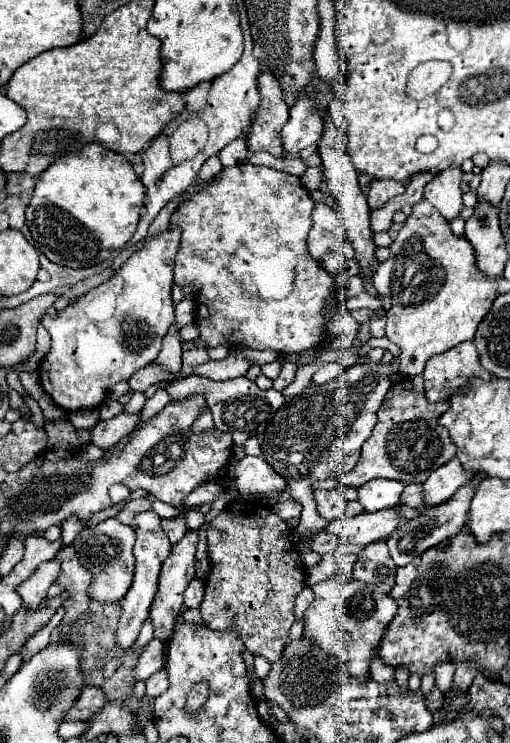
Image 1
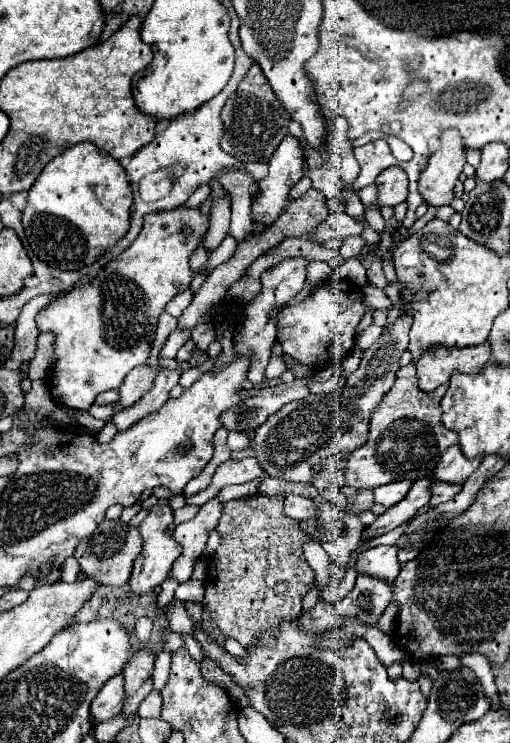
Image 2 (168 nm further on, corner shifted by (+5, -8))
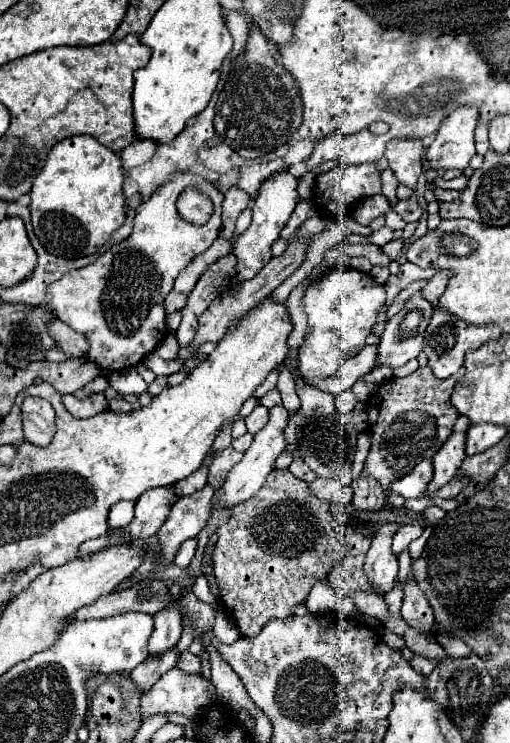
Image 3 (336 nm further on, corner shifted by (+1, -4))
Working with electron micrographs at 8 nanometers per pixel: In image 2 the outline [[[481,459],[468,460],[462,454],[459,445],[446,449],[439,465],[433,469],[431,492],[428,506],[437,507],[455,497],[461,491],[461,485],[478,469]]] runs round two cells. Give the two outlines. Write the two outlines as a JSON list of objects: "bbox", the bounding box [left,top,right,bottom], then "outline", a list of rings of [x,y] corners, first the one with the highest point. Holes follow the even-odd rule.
[{"bbox":[432,445,481,486],"outline":[[[452,445],[451,448],[444,451],[439,465],[433,469],[432,479],[441,481],[443,484],[461,486],[478,469],[480,462],[481,459],[466,459],[460,450],[460,446]]]},{"bbox":[428,480,461,507],"outline":[[[431,480],[431,485],[429,486],[429,492],[431,492],[430,501],[428,501],[428,506],[437,507],[445,501],[455,497],[458,492],[461,491],[461,486],[454,484],[443,484],[441,481]]]}]

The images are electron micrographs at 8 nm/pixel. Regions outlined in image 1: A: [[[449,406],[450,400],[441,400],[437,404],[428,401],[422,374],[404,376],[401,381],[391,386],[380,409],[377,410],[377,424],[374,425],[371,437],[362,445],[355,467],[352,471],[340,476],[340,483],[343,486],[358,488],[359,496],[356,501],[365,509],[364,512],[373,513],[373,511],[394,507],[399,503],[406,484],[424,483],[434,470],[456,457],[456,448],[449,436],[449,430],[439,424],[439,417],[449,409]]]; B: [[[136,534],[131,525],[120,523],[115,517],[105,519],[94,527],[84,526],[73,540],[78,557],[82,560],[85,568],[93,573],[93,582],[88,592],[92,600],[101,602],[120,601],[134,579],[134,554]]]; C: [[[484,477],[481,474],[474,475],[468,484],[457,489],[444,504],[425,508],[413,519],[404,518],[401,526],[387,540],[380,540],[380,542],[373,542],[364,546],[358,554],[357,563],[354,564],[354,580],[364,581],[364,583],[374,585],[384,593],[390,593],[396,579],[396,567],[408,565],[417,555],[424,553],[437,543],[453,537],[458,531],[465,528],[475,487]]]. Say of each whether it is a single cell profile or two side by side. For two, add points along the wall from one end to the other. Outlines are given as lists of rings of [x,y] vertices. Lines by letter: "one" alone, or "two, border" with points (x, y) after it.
A: two, border (405, 484), (401, 480), (377, 477), (357, 487)
B: one
C: two, border (386, 540), (390, 558), (396, 566)

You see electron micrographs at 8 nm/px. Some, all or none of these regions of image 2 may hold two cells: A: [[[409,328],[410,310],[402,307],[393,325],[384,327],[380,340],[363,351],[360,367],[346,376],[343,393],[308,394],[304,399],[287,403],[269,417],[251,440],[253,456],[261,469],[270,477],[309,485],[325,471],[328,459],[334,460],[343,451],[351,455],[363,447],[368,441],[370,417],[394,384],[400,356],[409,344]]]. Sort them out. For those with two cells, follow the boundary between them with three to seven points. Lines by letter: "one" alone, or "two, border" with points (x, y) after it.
A: one

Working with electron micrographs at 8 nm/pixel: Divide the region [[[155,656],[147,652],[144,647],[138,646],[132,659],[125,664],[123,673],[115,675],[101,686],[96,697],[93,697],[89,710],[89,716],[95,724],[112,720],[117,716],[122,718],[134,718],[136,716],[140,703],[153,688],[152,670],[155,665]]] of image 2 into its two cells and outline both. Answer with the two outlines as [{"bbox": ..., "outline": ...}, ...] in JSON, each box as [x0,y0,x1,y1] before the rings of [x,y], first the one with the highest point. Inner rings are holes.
[{"bbox":[119,647,155,718],"outline":[[[144,647],[137,648],[132,659],[124,666],[124,694],[123,704],[119,716],[134,718],[138,707],[146,695],[152,690],[152,673],[155,656],[147,652]]]},{"bbox":[89,674,124,724],"outline":[[[118,674],[104,683],[93,697],[89,710],[91,720],[97,724],[119,716],[124,697],[124,677]]]}]

